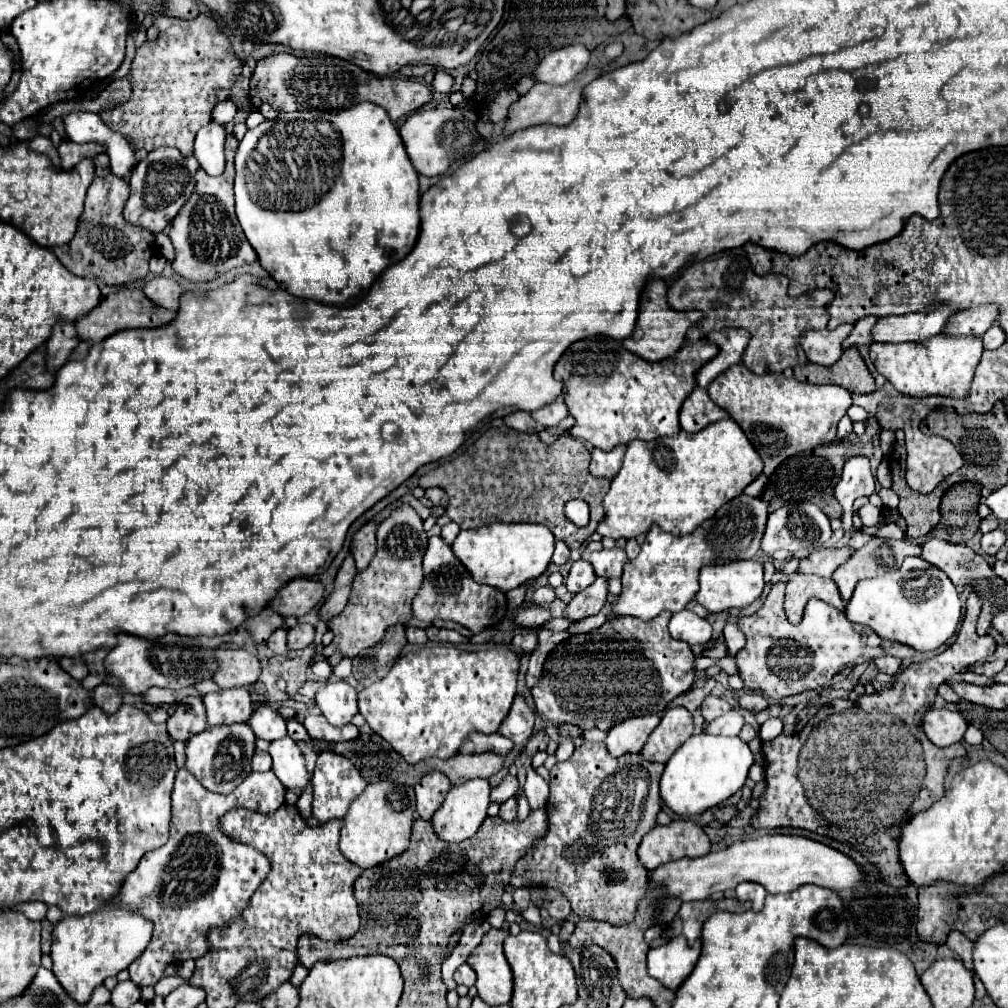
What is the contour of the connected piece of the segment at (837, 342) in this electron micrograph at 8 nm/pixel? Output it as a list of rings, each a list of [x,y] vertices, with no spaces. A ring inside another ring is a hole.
[[[843,323],[833,331],[829,331],[829,329],[805,331],[801,335],[801,347],[803,347],[807,359],[817,365],[833,365],[841,357],[841,353],[843,353],[841,341],[851,333],[851,329],[853,329],[853,325]]]

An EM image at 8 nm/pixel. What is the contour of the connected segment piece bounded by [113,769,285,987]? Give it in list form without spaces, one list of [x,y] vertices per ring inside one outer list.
[[[179,769],[171,795],[171,835],[169,841],[143,855],[139,867],[123,881],[115,903],[135,907],[153,923],[153,939],[145,953],[129,965],[131,981],[139,987],[153,987],[169,965],[197,959],[207,953],[207,933],[211,927],[223,927],[239,915],[251,895],[267,877],[271,863],[249,845],[227,839],[219,831],[219,819],[233,807],[245,807],[259,813],[273,813],[285,801],[285,787],[273,771],[251,773],[235,791],[219,795],[207,791],[187,771]]]

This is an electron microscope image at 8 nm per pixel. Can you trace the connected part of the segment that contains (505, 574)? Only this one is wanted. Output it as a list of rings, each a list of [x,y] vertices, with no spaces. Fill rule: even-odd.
[[[493,523],[493,525],[483,525],[479,529],[459,531],[451,549],[477,583],[491,585],[507,593],[529,579],[541,577],[547,571],[553,557],[553,543],[555,537],[545,525]]]

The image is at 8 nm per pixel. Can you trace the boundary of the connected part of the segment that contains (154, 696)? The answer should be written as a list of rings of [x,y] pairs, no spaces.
[[[151,689],[143,697],[151,705],[173,705],[175,703],[175,691],[171,689]]]

